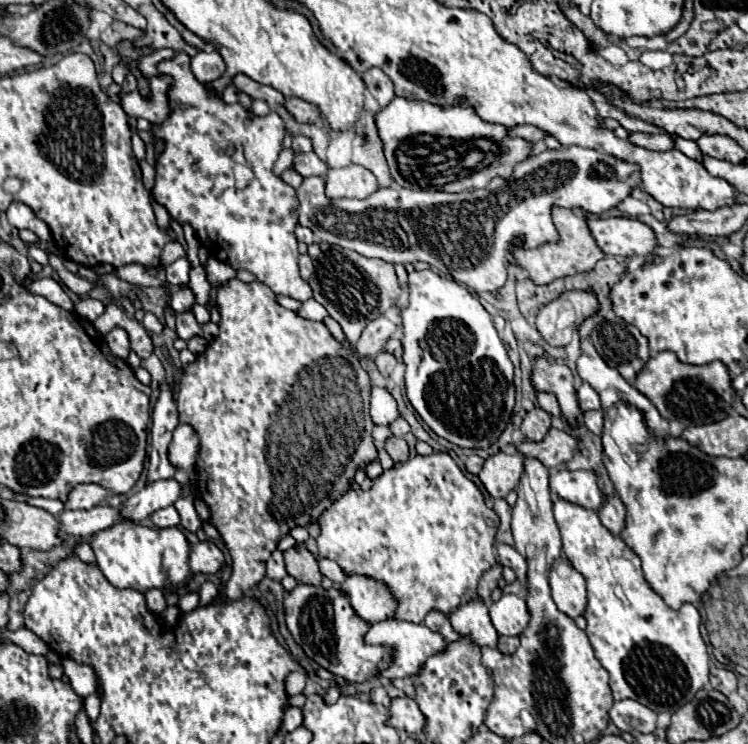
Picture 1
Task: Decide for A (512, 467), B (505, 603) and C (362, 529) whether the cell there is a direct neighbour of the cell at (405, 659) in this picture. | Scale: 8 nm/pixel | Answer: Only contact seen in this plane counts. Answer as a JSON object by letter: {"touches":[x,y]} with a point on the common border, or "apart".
{"A":"apart","B":"apart","C":{"touches":[408,621]}}

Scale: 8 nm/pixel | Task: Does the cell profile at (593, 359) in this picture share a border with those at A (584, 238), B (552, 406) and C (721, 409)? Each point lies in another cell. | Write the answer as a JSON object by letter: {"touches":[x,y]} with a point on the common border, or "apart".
{"A":"apart","B":"apart","C":{"touches":[649,400]}}

